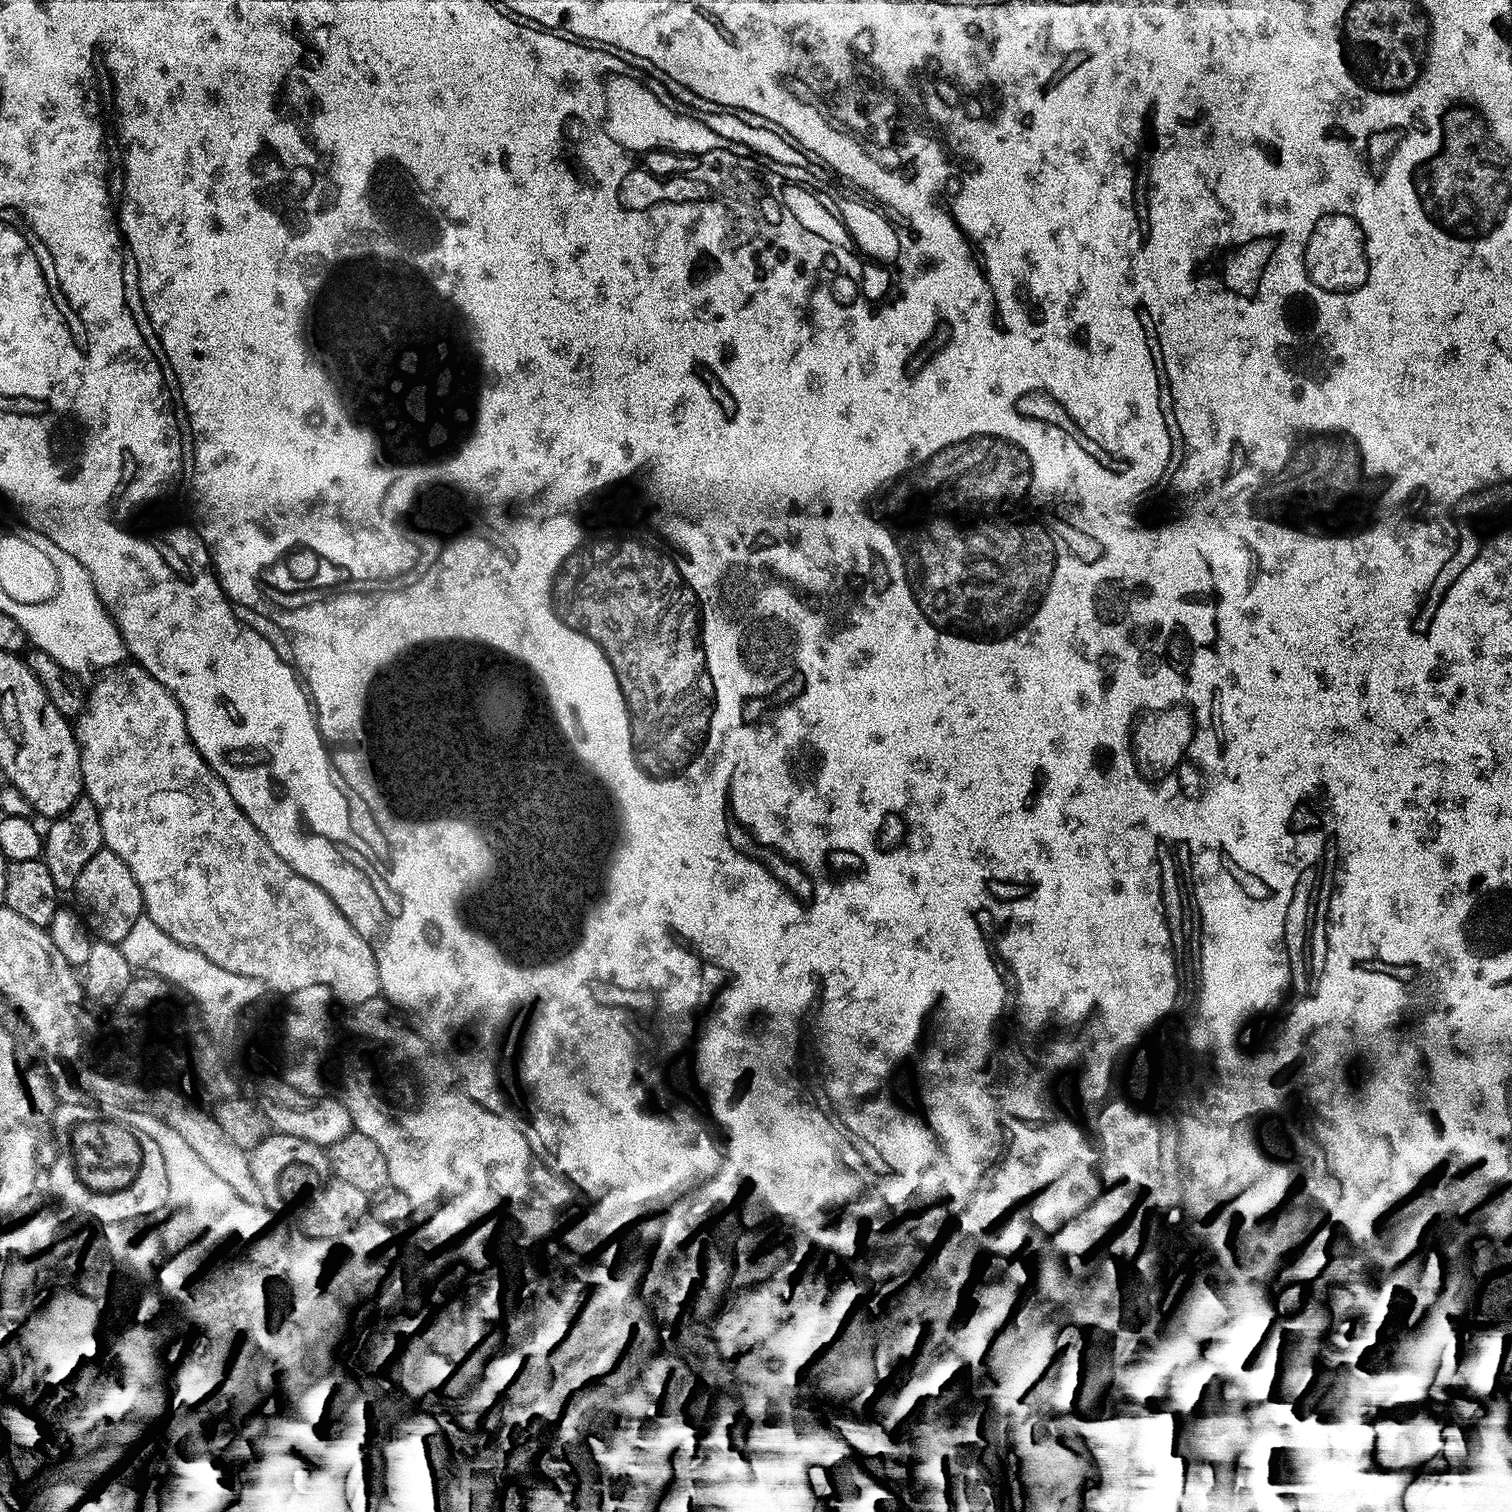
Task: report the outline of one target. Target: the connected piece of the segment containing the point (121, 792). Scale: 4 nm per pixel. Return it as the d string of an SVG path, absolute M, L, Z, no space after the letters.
M121 662L116 667L107 669L100 678L101 680L87 693L86 707L74 720L76 742L80 746L80 778L87 799L92 800L94 806L98 808L104 847L122 858L141 890L143 915L150 917L154 926L158 926L158 930L170 934L174 942L182 942L182 946L198 950L198 954L210 958L214 966L222 966L222 970L230 970L230 974L254 978L264 985L265 989L272 991L273 988L276 992L294 994L298 990L306 990L306 986L326 986L339 1003L341 1000L352 1008L361 1009L370 1001L377 999L381 995L378 962L374 962L374 950L370 950L366 938L362 938L362 934L358 934L358 930L354 930L354 926L346 922L342 910L334 906L334 902L322 889L314 886L314 882L302 878L302 874L295 872L289 864L282 862L282 858L278 858L278 854L274 854L274 850L270 850L270 842L262 838L254 822L250 822L250 818L246 818L238 802L234 802L226 782L222 782L222 778L218 778L218 774L202 758L202 754L198 754L186 730L182 710L172 694L166 691L145 668L141 668L135 662Z

